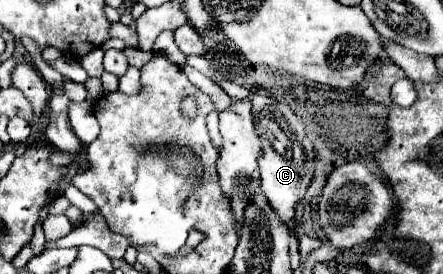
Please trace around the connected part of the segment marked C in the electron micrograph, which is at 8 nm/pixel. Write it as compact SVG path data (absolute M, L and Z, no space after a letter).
M258 93L250 95L254 103L254 127L262 143L262 159L260 159L260 177L262 177L262 193L268 199L268 203L274 207L274 211L280 215L282 221L290 225L292 231L292 219L296 203L306 195L306 187L314 175L314 147L306 135L306 129L302 121L292 113L292 109L272 97L264 97Z

